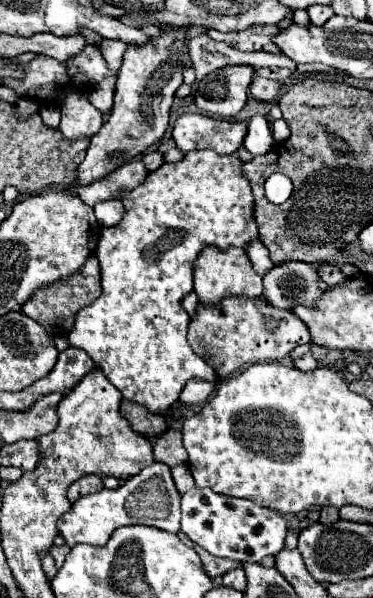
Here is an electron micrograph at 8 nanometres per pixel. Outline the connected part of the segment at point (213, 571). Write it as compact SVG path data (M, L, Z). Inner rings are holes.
M192 545L192 549L196 549L196 551L198 551L198 555L200 555L200 559L202 559L202 565L204 565L204 569L206 569L206 573L210 575L210 579L222 577L226 571L240 567L240 563L238 563L238 561L234 561L234 559L212 557L208 551L204 551L202 547L194 547L194 545Z

